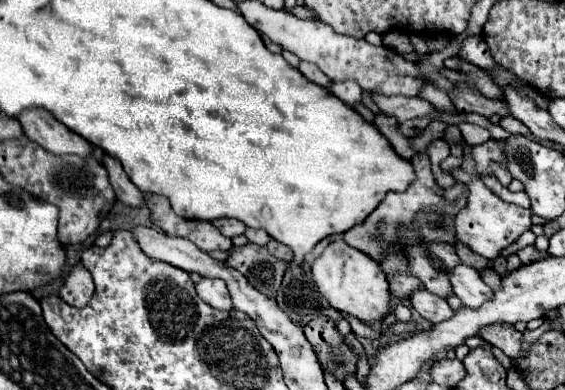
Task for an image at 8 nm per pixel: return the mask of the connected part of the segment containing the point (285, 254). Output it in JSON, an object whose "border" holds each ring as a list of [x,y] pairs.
{"border":[[[271,239],[269,243],[267,243],[267,249],[271,251],[271,255],[275,255],[277,259],[291,259],[291,249],[289,247],[285,247],[283,243],[277,243],[275,239]]]}

